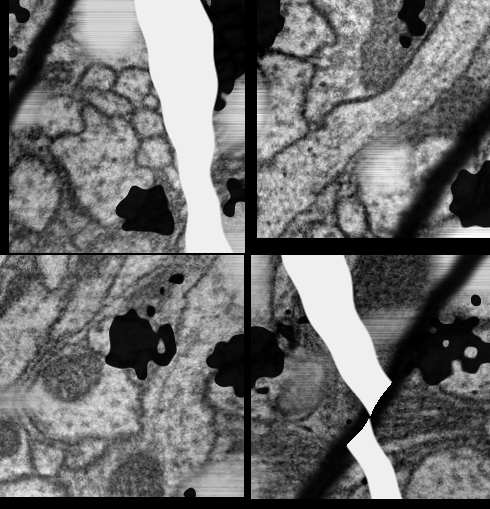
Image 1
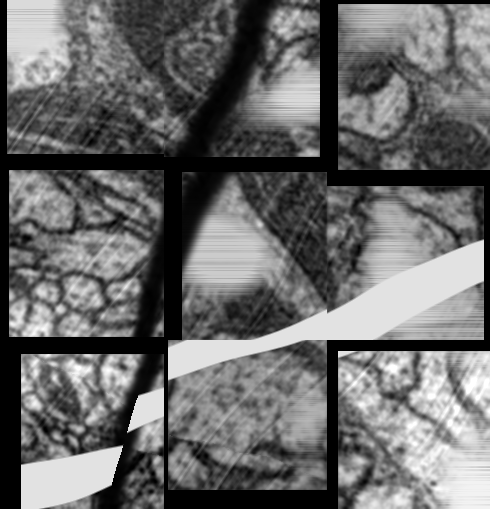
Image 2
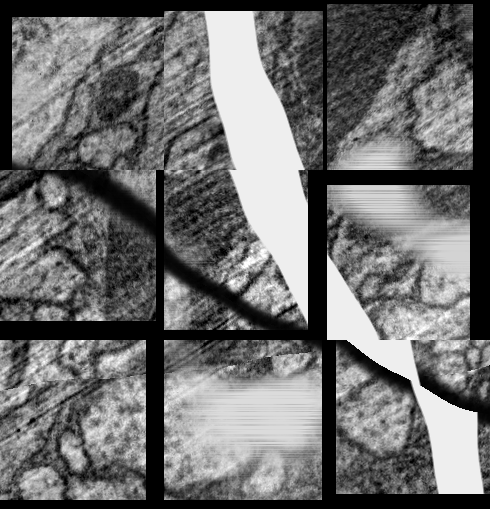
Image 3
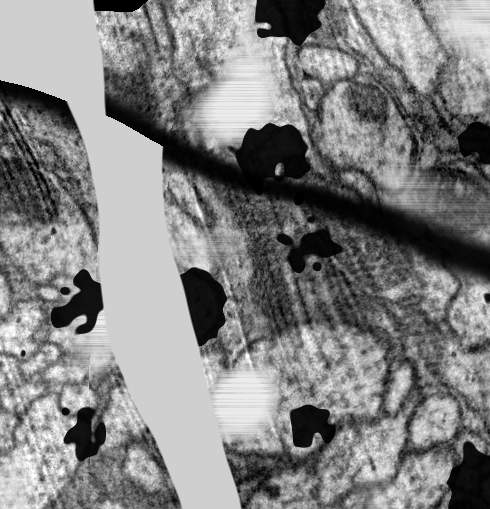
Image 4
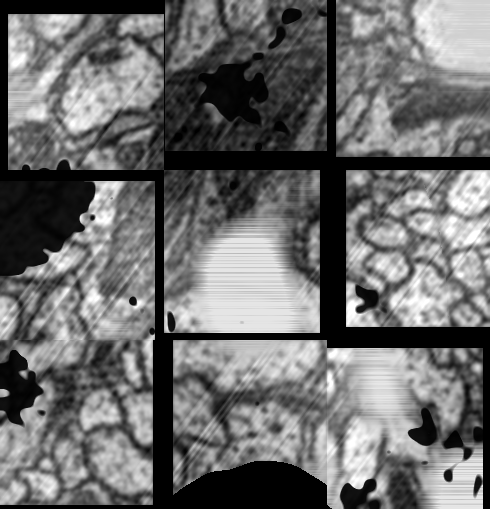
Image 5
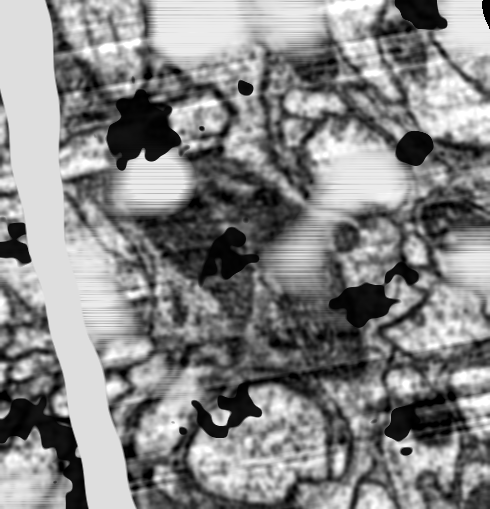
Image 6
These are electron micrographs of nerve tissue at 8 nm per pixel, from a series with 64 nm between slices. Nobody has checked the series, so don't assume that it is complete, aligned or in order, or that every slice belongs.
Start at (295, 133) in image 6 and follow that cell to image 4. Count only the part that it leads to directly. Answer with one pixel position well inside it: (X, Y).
(313, 91)

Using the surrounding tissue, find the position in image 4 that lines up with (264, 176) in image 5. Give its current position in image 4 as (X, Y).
(238, 218)

